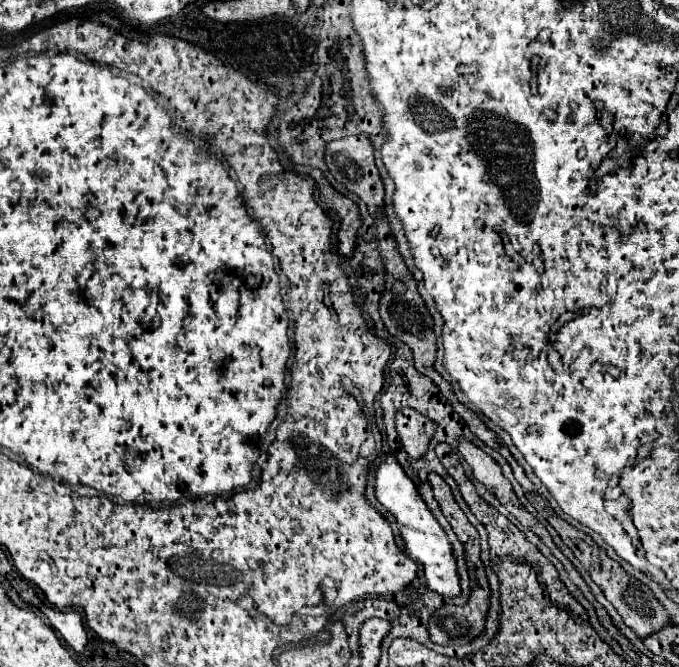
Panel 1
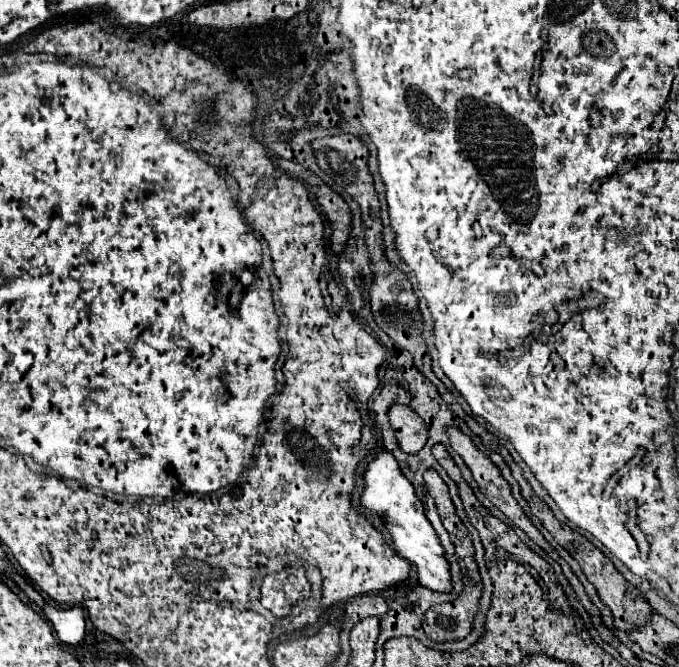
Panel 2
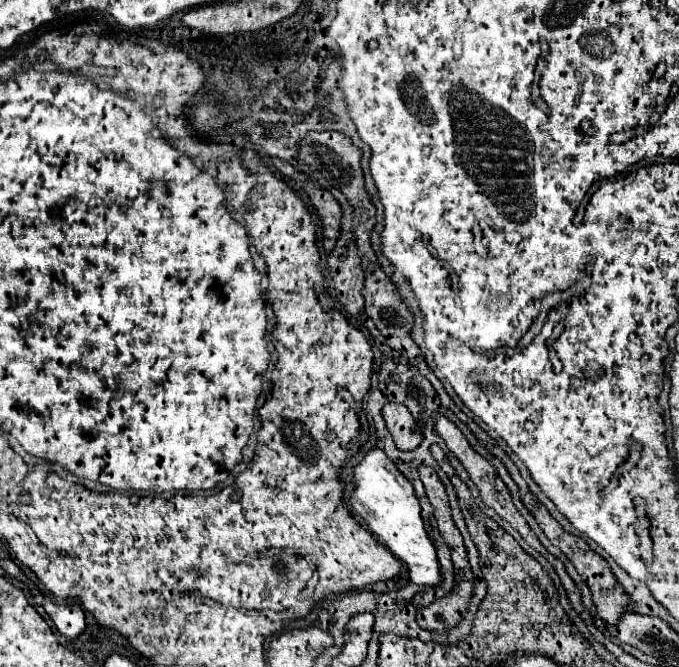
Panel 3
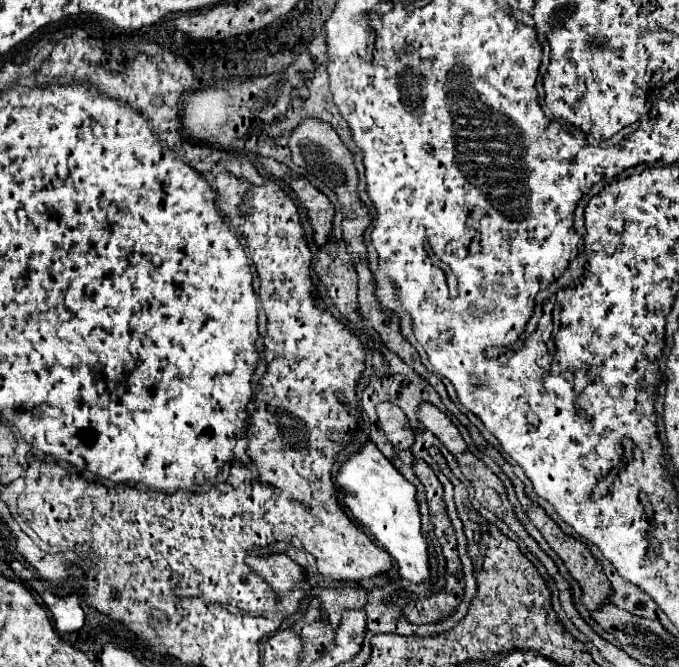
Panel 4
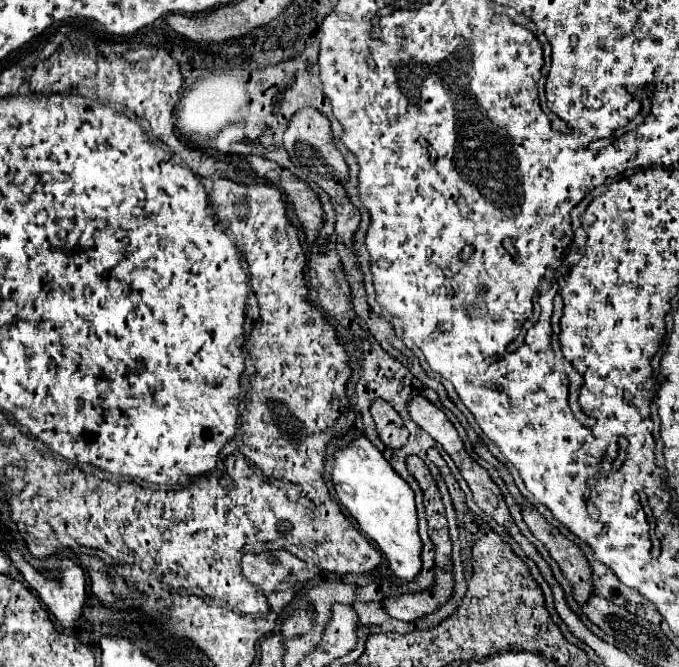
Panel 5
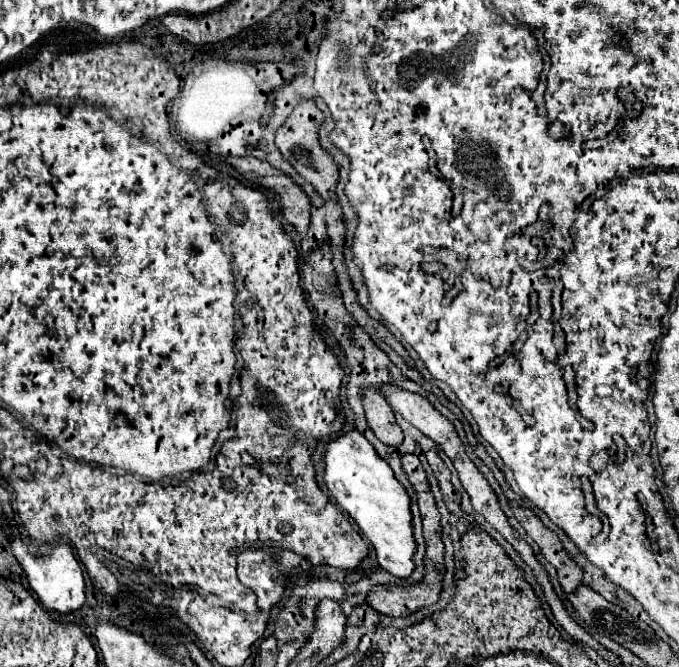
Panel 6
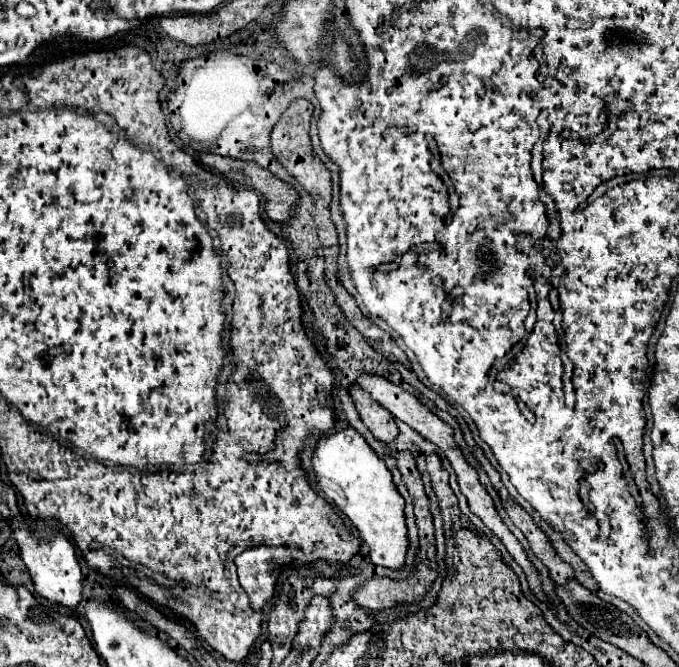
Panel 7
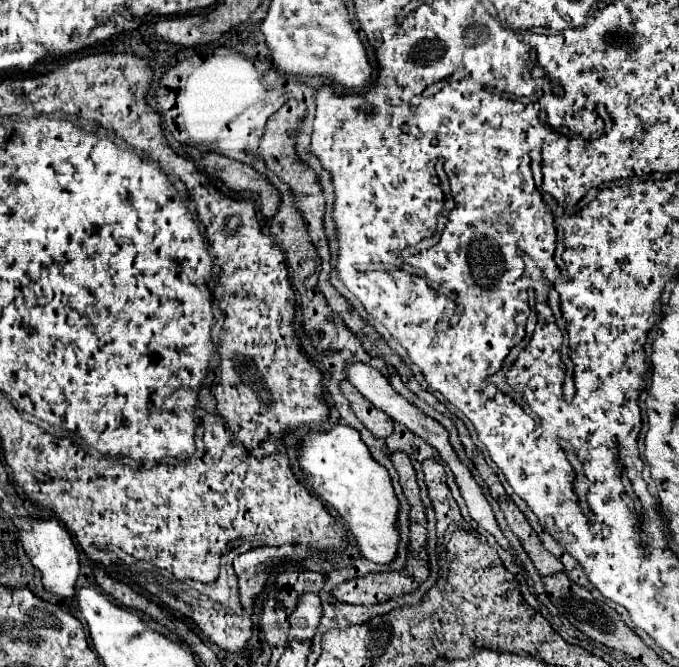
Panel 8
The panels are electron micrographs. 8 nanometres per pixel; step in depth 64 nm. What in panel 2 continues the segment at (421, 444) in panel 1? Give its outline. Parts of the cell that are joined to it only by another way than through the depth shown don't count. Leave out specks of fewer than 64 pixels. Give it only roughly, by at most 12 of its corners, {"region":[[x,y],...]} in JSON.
{"region":[[408,406],[388,410],[400,448],[416,454],[426,444],[426,426]]}

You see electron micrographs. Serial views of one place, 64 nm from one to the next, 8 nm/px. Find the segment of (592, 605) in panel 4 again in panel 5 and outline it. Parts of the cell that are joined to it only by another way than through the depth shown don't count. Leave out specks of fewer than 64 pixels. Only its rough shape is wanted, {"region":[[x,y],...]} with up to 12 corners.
{"region":[[532,504],[520,512],[548,548],[584,604],[594,594],[590,564],[580,548],[548,524]]}

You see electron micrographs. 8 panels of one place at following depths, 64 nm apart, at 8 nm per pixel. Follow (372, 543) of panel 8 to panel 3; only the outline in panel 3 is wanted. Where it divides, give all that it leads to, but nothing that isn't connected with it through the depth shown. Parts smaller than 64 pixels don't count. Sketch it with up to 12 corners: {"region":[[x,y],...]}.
{"region":[[372,448],[350,506],[406,566],[436,586],[440,566],[414,486]]}

